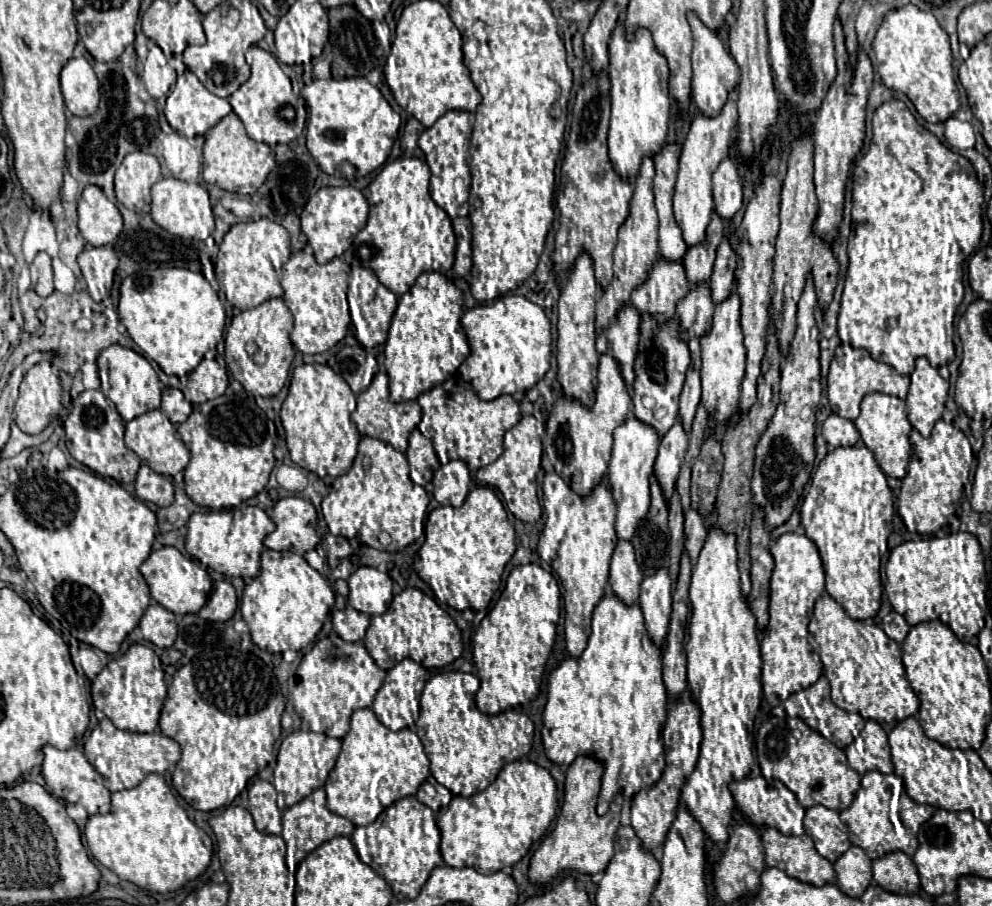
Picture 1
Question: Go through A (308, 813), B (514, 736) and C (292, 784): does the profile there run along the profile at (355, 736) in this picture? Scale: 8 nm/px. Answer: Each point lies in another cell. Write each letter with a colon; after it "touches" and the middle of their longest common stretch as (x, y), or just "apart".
A: touches (335, 812)
B: touches (423, 749)
C: touches (334, 763)

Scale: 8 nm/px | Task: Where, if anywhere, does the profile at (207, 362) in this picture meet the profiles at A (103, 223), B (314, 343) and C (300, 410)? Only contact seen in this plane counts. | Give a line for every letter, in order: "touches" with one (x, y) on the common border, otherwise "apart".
A: apart
B: apart
C: apart

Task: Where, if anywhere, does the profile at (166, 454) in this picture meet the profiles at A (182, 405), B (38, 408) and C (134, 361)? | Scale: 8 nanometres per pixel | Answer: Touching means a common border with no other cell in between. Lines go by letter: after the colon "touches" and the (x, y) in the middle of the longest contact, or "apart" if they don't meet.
A: touches (168, 417)
B: apart
C: touches (142, 414)

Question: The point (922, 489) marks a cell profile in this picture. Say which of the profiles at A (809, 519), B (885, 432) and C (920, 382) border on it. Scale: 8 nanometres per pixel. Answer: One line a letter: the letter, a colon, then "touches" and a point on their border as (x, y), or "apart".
A: touches (894, 503)
B: touches (910, 455)
C: touches (931, 430)

